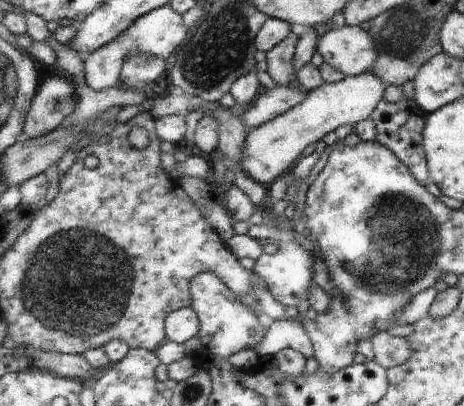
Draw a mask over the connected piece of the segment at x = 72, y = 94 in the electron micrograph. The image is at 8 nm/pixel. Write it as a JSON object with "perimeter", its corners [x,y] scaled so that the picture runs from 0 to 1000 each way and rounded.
{"perimeter":[[[112,185],[82,214],[50,323],[60,340],[80,340],[134,310],[134,298],[168,273],[164,209],[153,190]]]}

